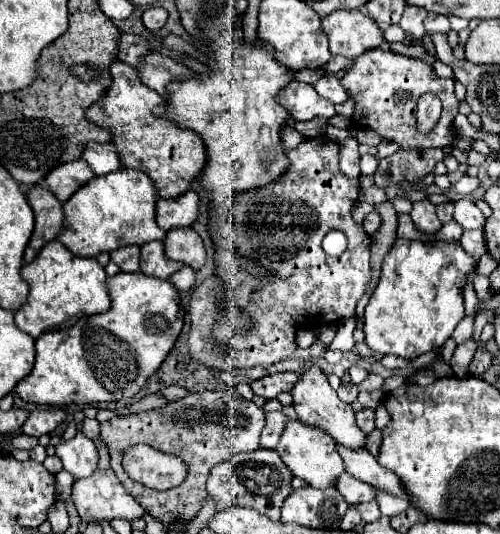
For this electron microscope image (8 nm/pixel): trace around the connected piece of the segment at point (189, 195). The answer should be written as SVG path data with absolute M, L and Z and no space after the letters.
M188 189L176 199L156 199L156 223L164 229L190 227L200 215L200 197L196 191Z

